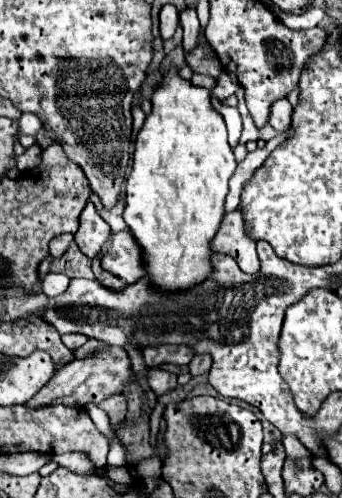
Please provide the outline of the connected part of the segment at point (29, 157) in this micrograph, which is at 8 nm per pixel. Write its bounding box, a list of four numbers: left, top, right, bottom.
[17,146,41,172]

